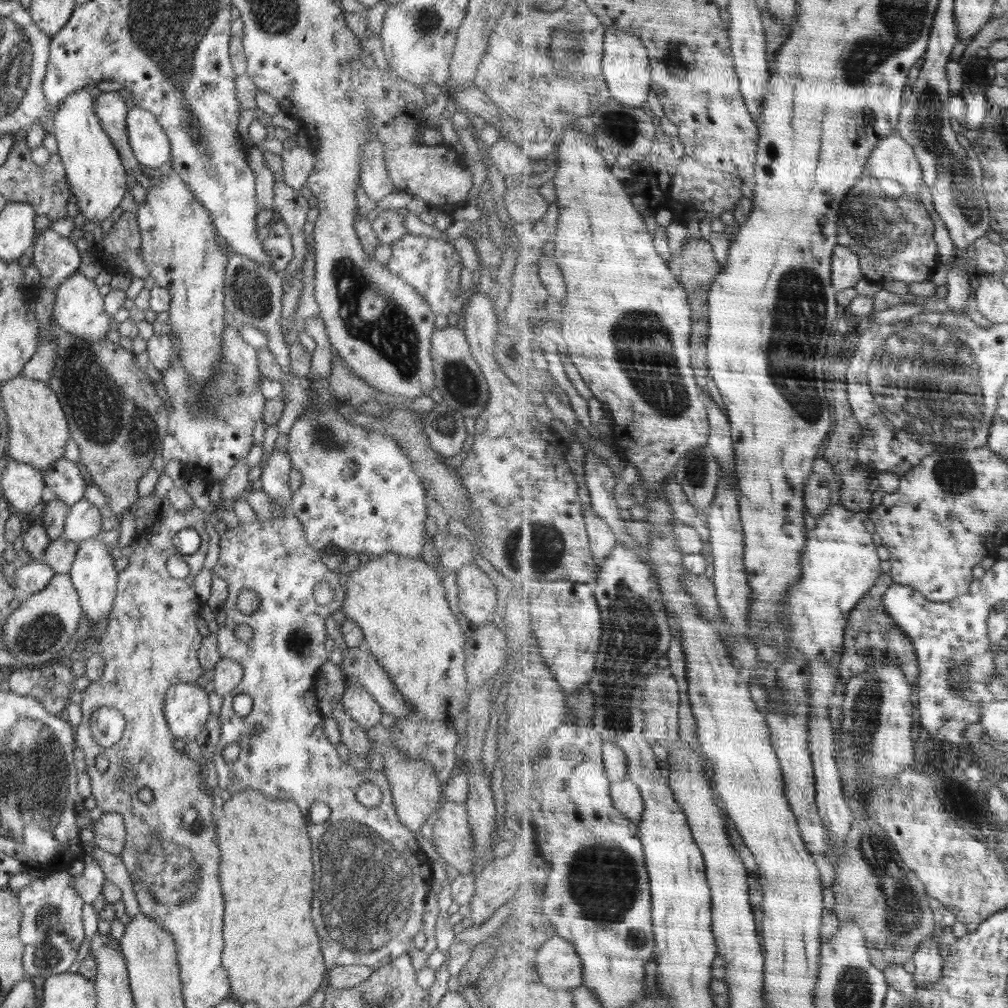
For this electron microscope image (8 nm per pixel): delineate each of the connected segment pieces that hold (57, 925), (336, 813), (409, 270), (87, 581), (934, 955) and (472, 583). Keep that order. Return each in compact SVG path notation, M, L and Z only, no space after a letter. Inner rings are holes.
M58 870L49 872L46 878L33 878L32 882L18 890L18 901L22 910L22 921L19 927L19 940L24 946L22 966L27 973L27 977L50 977L67 972L74 960L79 960L79 949L85 939L85 931L82 921L82 910L84 899L76 891L74 879L68 870Z
M291 515L280 518L260 517L250 524L240 523L236 528L220 533L219 547L218 564L211 572L227 581L229 594L223 606L226 614L224 627L220 627L216 634L217 645L222 659L234 660L244 670L240 684L223 696L218 717L221 733L212 756L218 774L217 789L234 794L244 788L254 788L272 800L293 800L298 805L306 818L314 850L312 920L322 944L324 964L328 970L356 964L379 970L401 955L407 955L413 944L420 942L426 896L431 891L431 881L437 880L439 870L418 846L415 835L398 818L390 785L384 774L384 765L376 762L365 770L347 766L337 747L328 741L324 733L324 717L318 709L320 699L314 692L316 675L320 666L329 661L329 652L324 647L328 637L326 617L342 607L346 586L340 583L336 571L323 564L321 552L308 544L302 524ZM319 582L327 582L334 590L332 601L326 605L320 605L314 599L314 587ZM241 624L253 630L253 637L247 642L234 636L234 628ZM236 694L248 694L252 698L252 712L248 716L239 716L232 709L232 700ZM258 726L260 732L254 734L254 728ZM230 744L238 744L240 752L236 760L226 762L222 750ZM232 773L236 777L234 782L230 780ZM363 782L373 783L380 788L380 805L368 808L356 799L356 791ZM314 802L324 802L331 808L329 819L320 825L309 820L308 809Z
M404 234L402 238L391 244L392 256L387 263L390 272L401 278L406 284L416 289L430 306L435 316L457 314L461 316L466 304L466 295L460 287L461 261L456 247L445 238L414 236Z
M92 537L78 544L69 576L72 585L76 587L80 595L80 605L83 605L82 615L86 615L86 620L90 624L96 624L101 618L109 618L110 611L112 611L119 576L114 560L114 557L110 555L108 544L100 538Z
M935 936L932 940L926 939L913 957L917 969L915 978L920 988L935 984L943 978L945 961L938 942Z
M474 564L455 573L458 575L460 612L473 627L502 622L497 616L497 594L502 587L493 584L488 574Z

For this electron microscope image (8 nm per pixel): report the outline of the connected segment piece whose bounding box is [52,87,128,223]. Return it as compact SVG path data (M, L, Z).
M90 87L78 89L66 96L66 99L58 106L56 113L53 114L54 130L52 133L56 137L58 145L56 158L62 161L70 191L77 199L80 212L85 216L86 222L100 223L110 216L114 208L122 202L124 194L128 192L126 186L127 174L120 160L120 155L112 144L112 139L100 125L100 119L94 111L95 97L90 94L89 90Z

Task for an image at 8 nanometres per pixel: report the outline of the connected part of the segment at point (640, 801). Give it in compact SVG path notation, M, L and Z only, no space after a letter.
M628 778L621 783L613 783L613 799L618 809L631 821L641 823L646 812L646 801L640 785Z

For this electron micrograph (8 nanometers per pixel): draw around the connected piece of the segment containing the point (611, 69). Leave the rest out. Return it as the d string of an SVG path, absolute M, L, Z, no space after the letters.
M610 30L606 36L604 70L615 101L630 107L643 107L649 103L653 92L653 64L648 48L638 36Z

